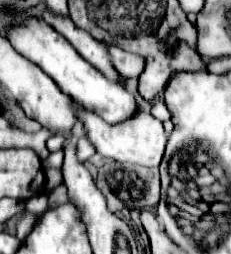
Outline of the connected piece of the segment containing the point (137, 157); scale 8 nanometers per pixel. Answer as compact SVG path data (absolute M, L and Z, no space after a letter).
M72 101L72 103L74 103L76 119L82 121L84 129L86 129L86 137L92 143L92 147L96 149L96 153L100 153L102 157L120 161L120 163L134 163L134 165L144 165L144 167L158 167L160 165L168 135L166 135L162 123L156 117L152 117L148 111L138 107L134 117L130 117L128 121L110 125L102 117L98 117L96 113L92 113L92 111L84 109L82 105L78 105L76 101Z

